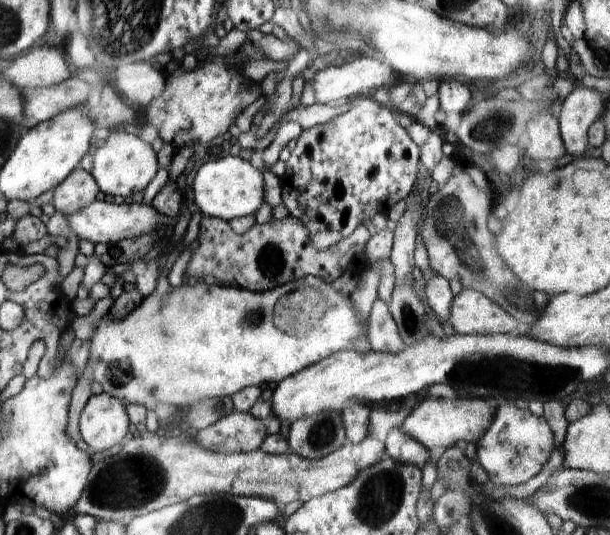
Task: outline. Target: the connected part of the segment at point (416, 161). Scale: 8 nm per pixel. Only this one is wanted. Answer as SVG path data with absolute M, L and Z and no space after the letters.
M366 95L352 106L330 122L311 129L300 129L295 148L285 162L285 174L280 178L283 204L289 210L289 216L301 219L307 225L311 243L318 249L329 249L365 223L375 223L379 215L391 215L399 203L411 197L418 167L423 165L421 147L412 141L411 131L399 123L399 115L395 115L391 107L384 107Z

